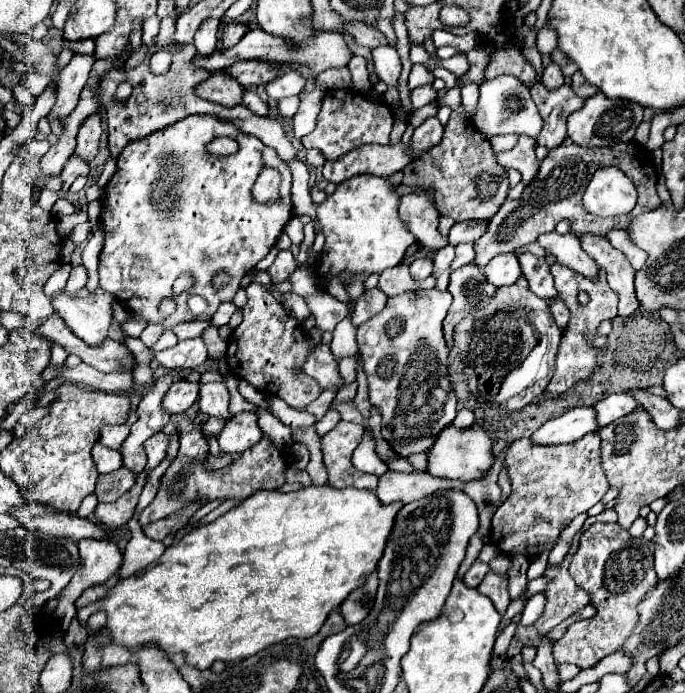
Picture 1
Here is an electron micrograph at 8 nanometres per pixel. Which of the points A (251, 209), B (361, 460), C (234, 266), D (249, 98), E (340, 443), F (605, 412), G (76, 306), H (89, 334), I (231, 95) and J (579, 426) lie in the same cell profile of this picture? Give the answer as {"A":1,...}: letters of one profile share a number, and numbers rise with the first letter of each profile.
{"A":1,"B":2,"C":1,"D":3,"E":4,"F":5,"G":6,"H":6,"I":7,"J":8}

